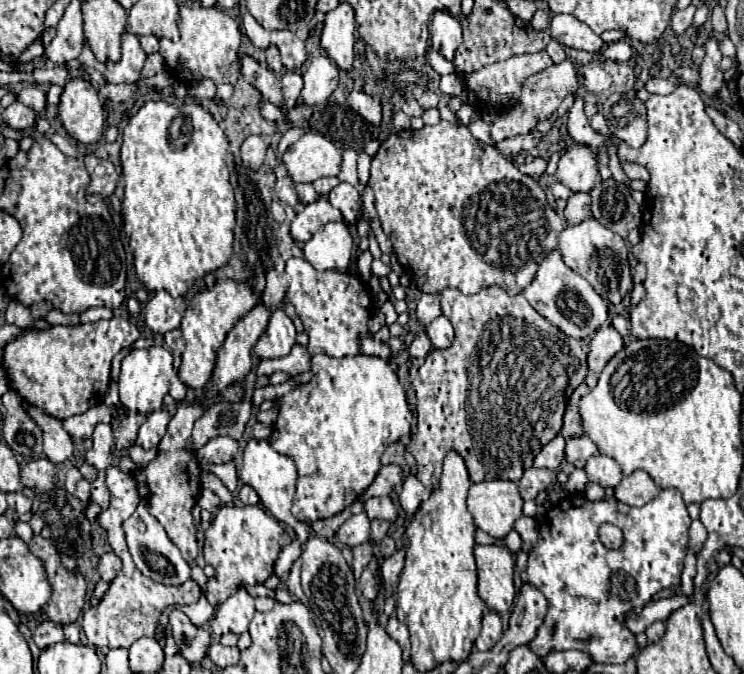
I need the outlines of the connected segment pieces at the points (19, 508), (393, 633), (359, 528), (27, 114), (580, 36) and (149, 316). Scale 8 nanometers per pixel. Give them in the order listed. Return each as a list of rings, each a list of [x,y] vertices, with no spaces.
[[[8,493],[6,499],[9,508],[13,508],[17,514],[31,512],[31,500],[25,498],[22,493]]]
[[[391,616],[391,618],[389,618],[385,630],[387,630],[387,634],[389,634],[393,640],[399,642],[399,646],[401,646],[403,650],[409,648],[409,630],[407,630],[405,624],[401,624],[401,622],[397,620],[397,616]]]
[[[361,512],[361,514],[351,516],[351,518],[339,528],[337,538],[339,538],[343,544],[347,544],[347,546],[353,548],[353,546],[359,546],[359,544],[367,542],[367,540],[369,540],[369,532],[371,532],[371,528],[369,528],[369,518],[367,518],[365,512]]]
[[[19,100],[3,110],[3,122],[13,130],[33,128],[35,126],[35,118],[37,118],[37,114],[33,110],[29,110],[25,104],[21,104]]]
[[[555,14],[549,30],[557,42],[561,42],[569,48],[599,52],[603,46],[603,40],[587,24],[579,22],[571,14]]]
[[[157,292],[147,304],[145,304],[145,324],[155,334],[165,334],[169,330],[179,328],[181,314],[175,310],[175,300],[169,292]]]

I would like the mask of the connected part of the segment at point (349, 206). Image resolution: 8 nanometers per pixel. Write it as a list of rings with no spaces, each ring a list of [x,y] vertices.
[[[341,182],[339,186],[335,186],[331,192],[329,192],[329,202],[341,210],[341,216],[343,216],[343,222],[345,224],[353,224],[357,220],[357,214],[359,214],[359,192],[347,184],[347,182]]]

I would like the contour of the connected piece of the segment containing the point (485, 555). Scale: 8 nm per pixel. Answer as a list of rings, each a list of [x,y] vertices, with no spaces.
[[[497,542],[489,546],[475,546],[475,560],[479,570],[479,596],[485,600],[485,604],[503,614],[513,608],[515,598],[515,586],[513,586],[513,572],[515,572],[515,560],[511,550]]]

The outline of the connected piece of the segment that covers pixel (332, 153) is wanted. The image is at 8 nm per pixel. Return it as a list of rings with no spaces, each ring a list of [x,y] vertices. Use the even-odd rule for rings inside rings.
[[[307,132],[281,156],[293,182],[315,182],[323,176],[339,176],[341,150],[317,132]]]

